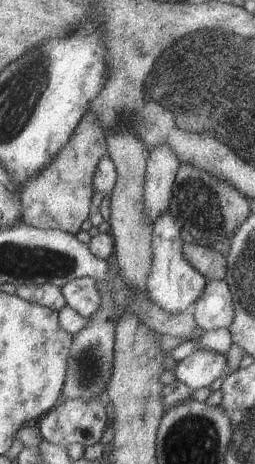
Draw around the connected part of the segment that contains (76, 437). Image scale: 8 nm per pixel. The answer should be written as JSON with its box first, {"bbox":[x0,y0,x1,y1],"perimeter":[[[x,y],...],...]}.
{"bbox":[38,396,108,447],"perimeter":[[[94,396],[90,401],[75,399],[61,400],[60,404],[41,418],[38,428],[42,437],[51,444],[69,447],[73,443],[80,443],[84,447],[97,444],[108,426],[106,401],[104,396]]]}

